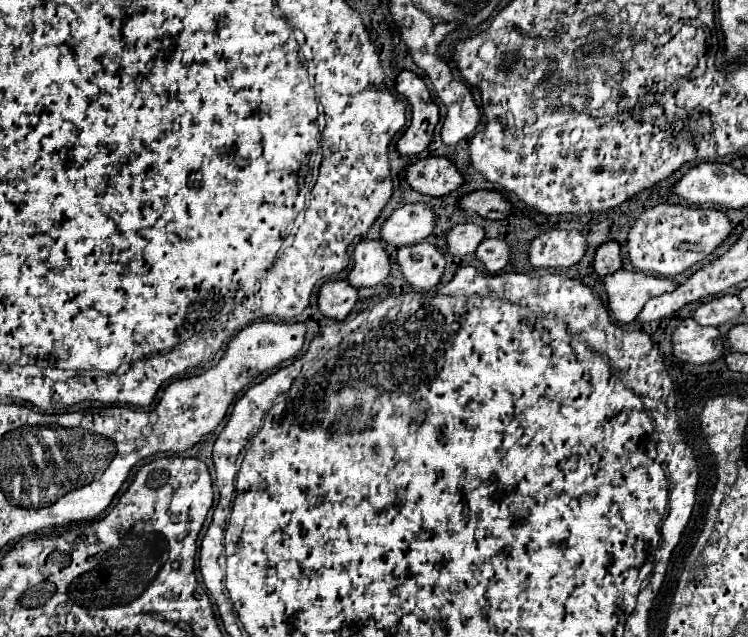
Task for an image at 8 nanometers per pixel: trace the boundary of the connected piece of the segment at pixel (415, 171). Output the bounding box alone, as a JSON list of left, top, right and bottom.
[404,156,464,196]

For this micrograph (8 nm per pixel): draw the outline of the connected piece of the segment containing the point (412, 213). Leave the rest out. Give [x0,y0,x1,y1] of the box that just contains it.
[380,204,434,246]

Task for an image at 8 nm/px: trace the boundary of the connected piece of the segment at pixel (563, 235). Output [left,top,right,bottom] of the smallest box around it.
[528,230,586,268]

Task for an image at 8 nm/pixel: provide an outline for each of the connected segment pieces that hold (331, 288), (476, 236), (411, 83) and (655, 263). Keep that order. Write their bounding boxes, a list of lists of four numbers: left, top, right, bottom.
[[318,280,356,320],[446,224,484,258],[394,70,438,156],[628,204,732,276]]

